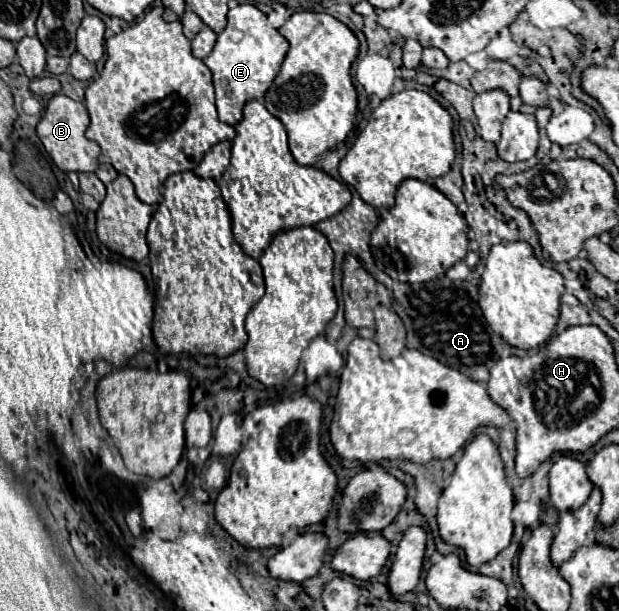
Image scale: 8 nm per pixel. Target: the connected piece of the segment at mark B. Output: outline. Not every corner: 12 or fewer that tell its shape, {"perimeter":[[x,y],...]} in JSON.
{"perimeter":[[53,95],[37,135],[53,163],[97,171],[85,105]]}

